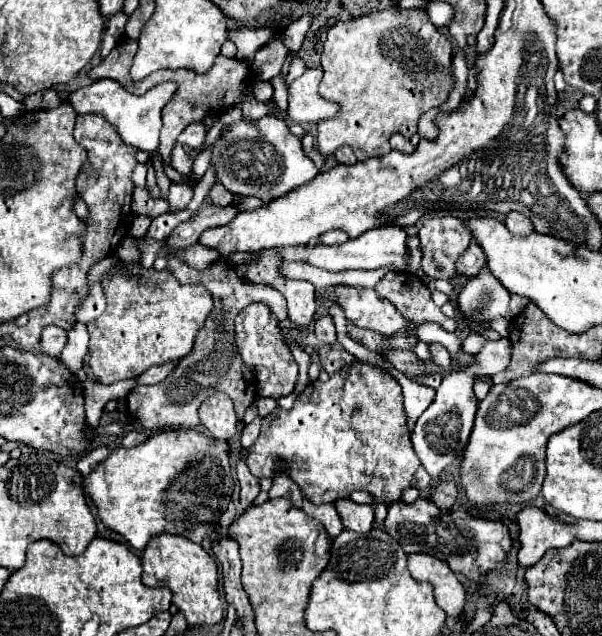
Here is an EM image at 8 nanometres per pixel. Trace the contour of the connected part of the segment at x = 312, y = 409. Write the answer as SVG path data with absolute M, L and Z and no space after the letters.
M354 362L334 372L328 382L310 382L306 390L296 398L292 410L274 408L260 428L260 436L248 450L246 464L256 478L272 478L284 468L284 474L300 486L306 500L312 504L328 504L338 498L348 498L354 490L368 490L376 500L392 504L400 500L402 490L410 488L412 476L420 466L416 452L412 450L410 434L406 428L406 412L400 384L384 370Z

